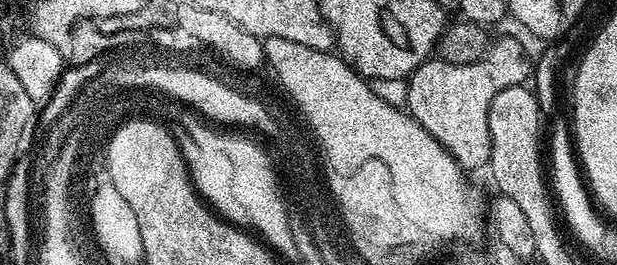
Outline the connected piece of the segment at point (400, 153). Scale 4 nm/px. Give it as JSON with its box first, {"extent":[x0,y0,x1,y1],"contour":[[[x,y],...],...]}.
{"extent":[263,38,485,242],"contour":[[[269,38],[263,41],[263,59],[275,71],[279,79],[278,87],[298,97],[299,104],[306,108],[326,144],[327,153],[330,153],[331,160],[339,169],[357,165],[369,156],[383,156],[387,160],[386,165],[394,173],[395,196],[398,197],[403,215],[410,217],[423,229],[428,229],[438,239],[475,242],[482,234],[483,224],[485,228],[485,200],[483,204],[482,198],[473,189],[467,188],[463,181],[464,169],[413,119],[410,112],[394,108],[377,98],[370,90],[368,81],[342,56],[334,51],[322,52],[301,46],[301,42],[289,42],[289,38]]]}

